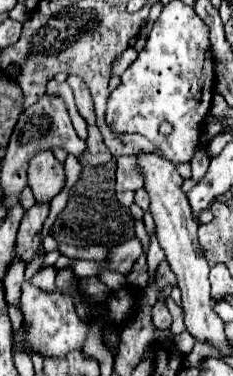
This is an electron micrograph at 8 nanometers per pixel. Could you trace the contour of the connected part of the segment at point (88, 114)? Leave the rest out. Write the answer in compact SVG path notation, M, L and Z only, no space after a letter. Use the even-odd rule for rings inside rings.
M69 75L67 77L67 83L71 85L73 89L73 95L75 95L75 103L77 103L77 109L81 113L81 117L89 123L89 125L95 125L95 109L93 109L93 99L91 99L91 93L87 89L87 85L75 77L75 75Z

